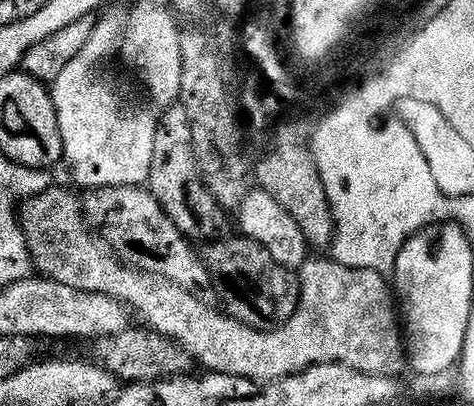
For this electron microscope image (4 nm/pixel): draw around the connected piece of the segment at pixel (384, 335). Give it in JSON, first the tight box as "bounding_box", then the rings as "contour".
{"bounding_box":[18,187,406,383],"contour":[[[50,187],[19,206],[18,220],[24,231],[35,272],[66,287],[77,289],[79,293],[101,293],[133,310],[136,308],[144,316],[143,324],[151,332],[160,333],[175,341],[193,362],[201,361],[205,370],[226,373],[233,379],[245,377],[248,381],[260,381],[259,383],[279,381],[281,377],[290,377],[312,365],[345,365],[375,377],[395,378],[396,373],[405,372],[406,354],[398,313],[394,308],[394,293],[389,282],[375,269],[351,269],[340,265],[335,259],[309,259],[298,270],[300,306],[296,308],[296,314],[284,325],[271,331],[250,329],[223,312],[203,305],[196,293],[188,293],[171,281],[165,281],[163,277],[145,275],[121,264],[90,232],[84,220],[81,198],[75,197],[71,193],[73,190],[68,189]]]}

